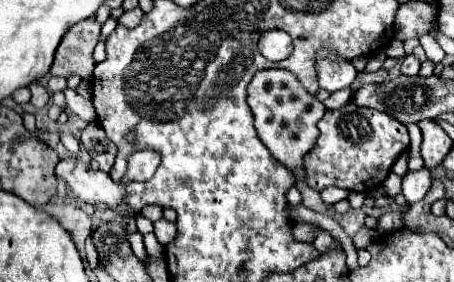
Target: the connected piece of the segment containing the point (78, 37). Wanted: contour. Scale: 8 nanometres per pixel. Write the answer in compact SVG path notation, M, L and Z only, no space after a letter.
M86 19L76 23L60 41L54 63L50 67L52 75L68 77L72 73L80 75L82 79L90 79L94 71L92 51L100 37L100 25L94 19Z

